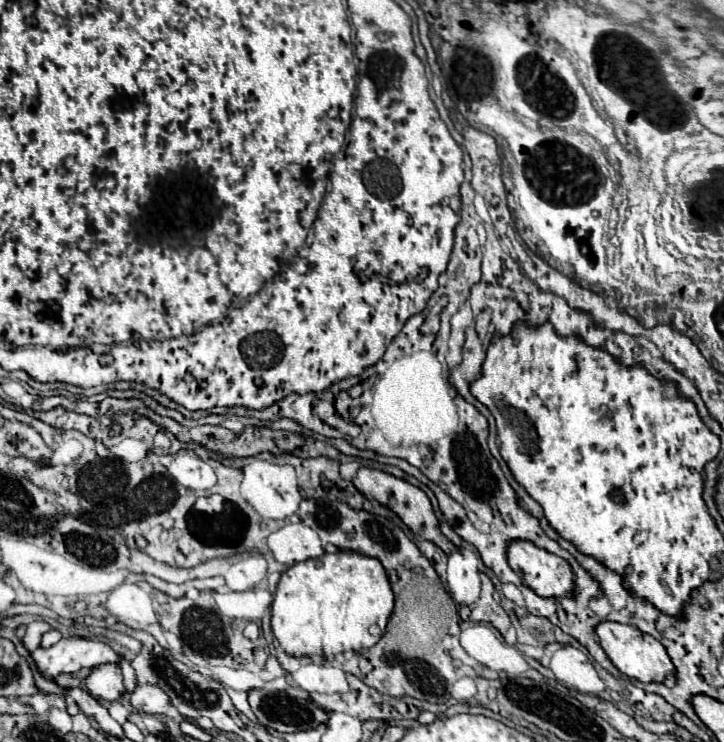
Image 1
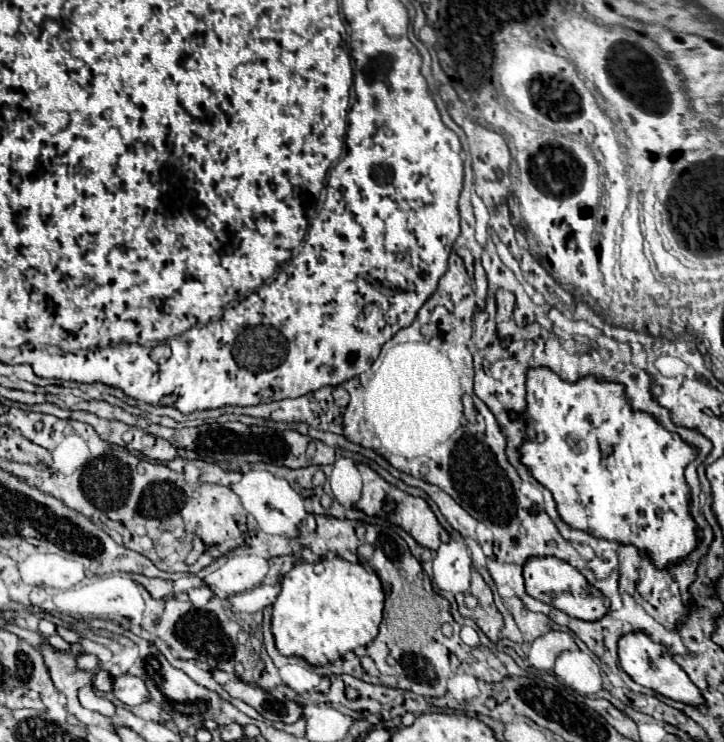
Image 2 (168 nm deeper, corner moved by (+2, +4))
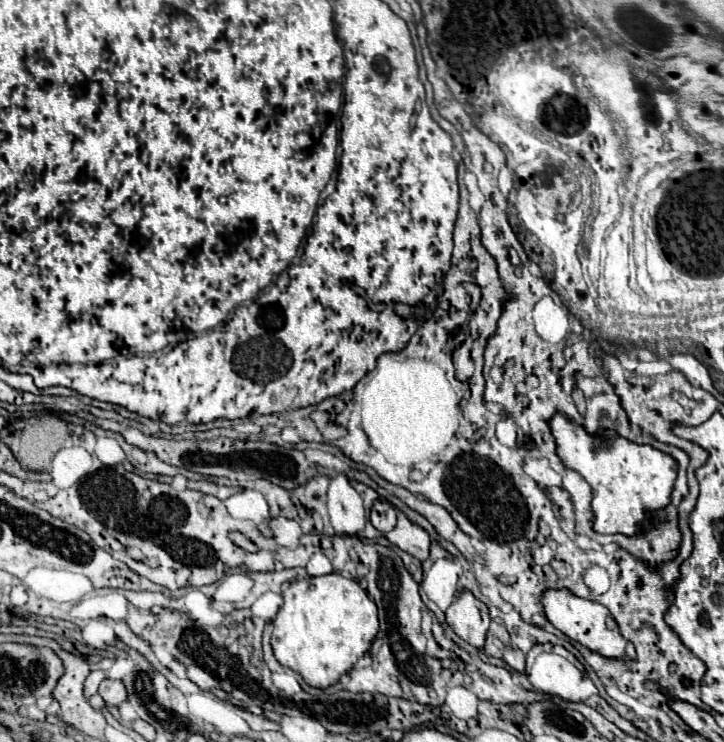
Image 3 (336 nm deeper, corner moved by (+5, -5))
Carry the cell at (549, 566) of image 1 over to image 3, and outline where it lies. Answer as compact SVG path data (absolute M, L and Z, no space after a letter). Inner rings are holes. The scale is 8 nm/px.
M554 589L544 593L542 605L544 605L548 621L558 631L568 635L568 639L578 641L580 645L584 645L586 649L590 649L590 651L594 651L594 653L598 653L602 657L612 657L612 659L618 659L618 661L628 661L626 659L626 645L628 645L628 641L620 635L616 621L612 619L610 611L604 605L594 603L590 599L580 599L580 597L572 595L570 591L554 591Z

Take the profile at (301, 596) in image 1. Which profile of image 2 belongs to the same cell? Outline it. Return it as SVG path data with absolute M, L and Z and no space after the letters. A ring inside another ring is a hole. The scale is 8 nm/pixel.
M339 556L323 558L325 572L315 574L313 564L299 562L281 578L281 592L273 604L273 620L271 630L275 636L277 650L283 656L299 656L305 658L313 666L321 666L341 658L345 652L355 650L357 646L367 646L379 632L379 624L383 618L383 586L379 576L365 568L361 562L351 564Z

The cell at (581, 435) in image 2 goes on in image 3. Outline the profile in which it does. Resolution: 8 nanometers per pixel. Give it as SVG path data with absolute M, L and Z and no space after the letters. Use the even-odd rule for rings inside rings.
M554 415L550 427L558 443L560 459L566 467L578 471L594 491L594 529L598 533L634 535L638 527L648 523L648 511L662 509L670 503L672 485L678 473L676 461L670 455L650 445L636 445L618 435L610 435L610 431L594 439L586 435L582 427L570 423L566 415Z

